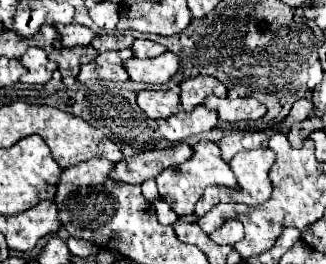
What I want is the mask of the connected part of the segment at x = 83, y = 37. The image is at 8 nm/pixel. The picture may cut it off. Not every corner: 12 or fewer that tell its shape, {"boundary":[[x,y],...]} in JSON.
{"boundary":[[56,25],[64,47],[90,45],[96,33],[84,25]]}

